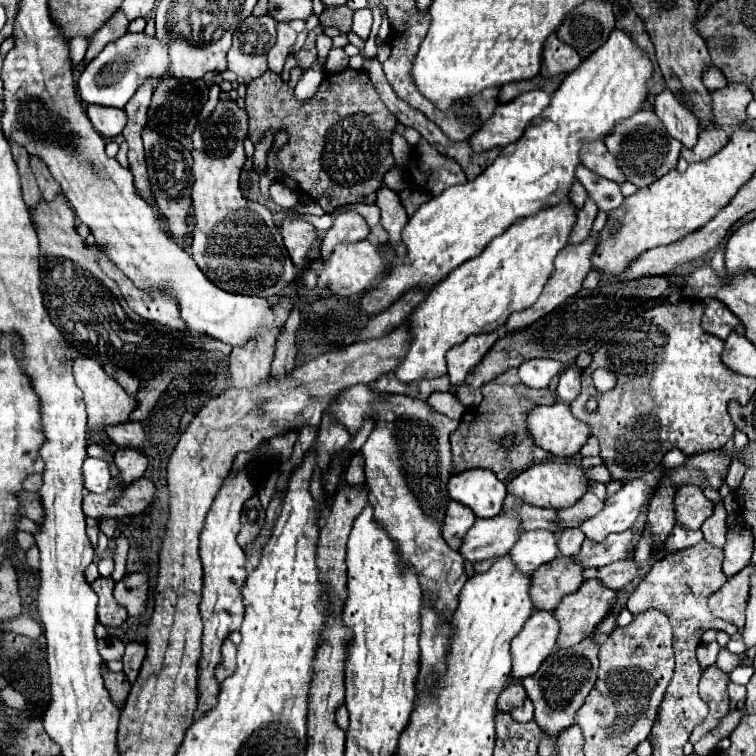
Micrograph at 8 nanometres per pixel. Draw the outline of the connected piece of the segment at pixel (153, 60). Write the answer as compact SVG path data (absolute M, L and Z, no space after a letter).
M125 33L121 39L109 43L81 73L79 95L83 103L97 103L105 107L123 107L133 93L149 79L169 75L169 55L161 41L143 33Z

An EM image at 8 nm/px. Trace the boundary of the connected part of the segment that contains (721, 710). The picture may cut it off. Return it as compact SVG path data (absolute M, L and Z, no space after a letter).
M711 665L703 671L703 677L699 681L699 695L709 705L709 715L705 721L697 727L697 735L691 737L691 741L699 741L709 729L713 729L723 715L729 713L729 675L721 671L717 665Z

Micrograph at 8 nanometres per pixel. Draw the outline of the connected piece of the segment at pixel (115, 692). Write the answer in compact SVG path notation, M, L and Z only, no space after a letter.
M105 669L103 677L105 677L105 689L109 689L109 695L113 697L113 703L117 707L123 707L127 695L129 695L129 689L131 689L131 683L127 681L125 673L111 673L109 669Z

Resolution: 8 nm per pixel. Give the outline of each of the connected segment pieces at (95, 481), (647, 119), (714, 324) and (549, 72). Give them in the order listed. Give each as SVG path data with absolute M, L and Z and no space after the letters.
M87 457L83 463L83 481L85 481L87 491L93 491L93 493L107 491L109 483L111 483L111 473L109 473L107 461Z
M641 109L639 113L629 117L629 121L621 121L621 125L617 125L617 129L613 129L609 137L605 137L605 145L609 153L617 157L617 165L625 173L627 181L635 183L637 187L647 187L671 169L675 169L683 147L677 139L665 133L665 127L651 109Z
M707 297L707 299L703 299L703 303L705 303L705 311L703 311L701 327L705 329L705 333L715 335L719 339L727 339L727 335L731 331L743 333L741 321L721 301Z
M551 33L543 45L541 65L543 77L555 77L559 73L571 73L575 67L579 67L581 57L571 45L565 45L557 39L555 33Z

